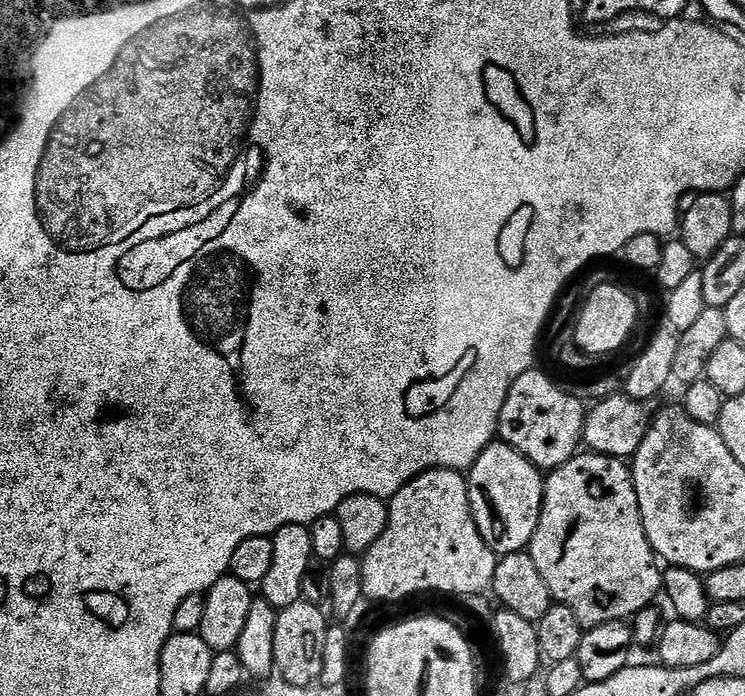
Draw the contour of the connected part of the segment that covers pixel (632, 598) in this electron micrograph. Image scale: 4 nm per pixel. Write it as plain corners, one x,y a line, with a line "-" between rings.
588,450
547,473
544,505
530,551
534,566
538,566
538,574
542,574
542,582
546,582
553,601
570,606
586,630
615,620
631,621
643,608
653,607
655,600
652,599
662,592
662,568
644,529
631,467
615,456
601,456

